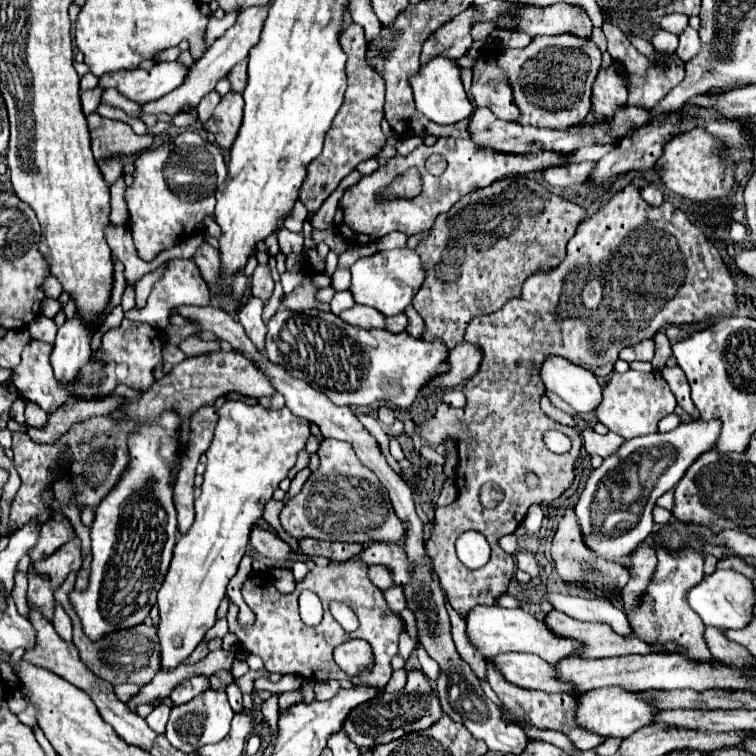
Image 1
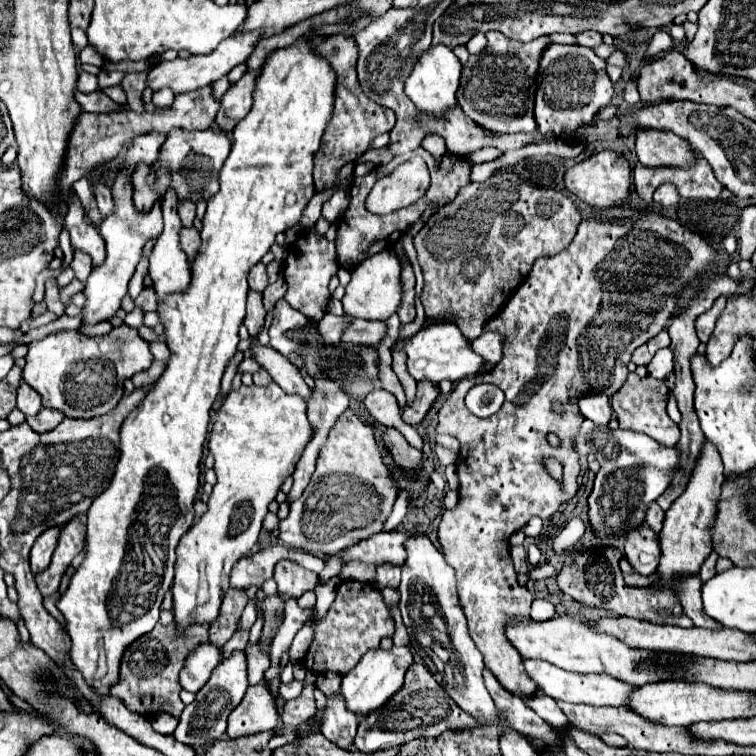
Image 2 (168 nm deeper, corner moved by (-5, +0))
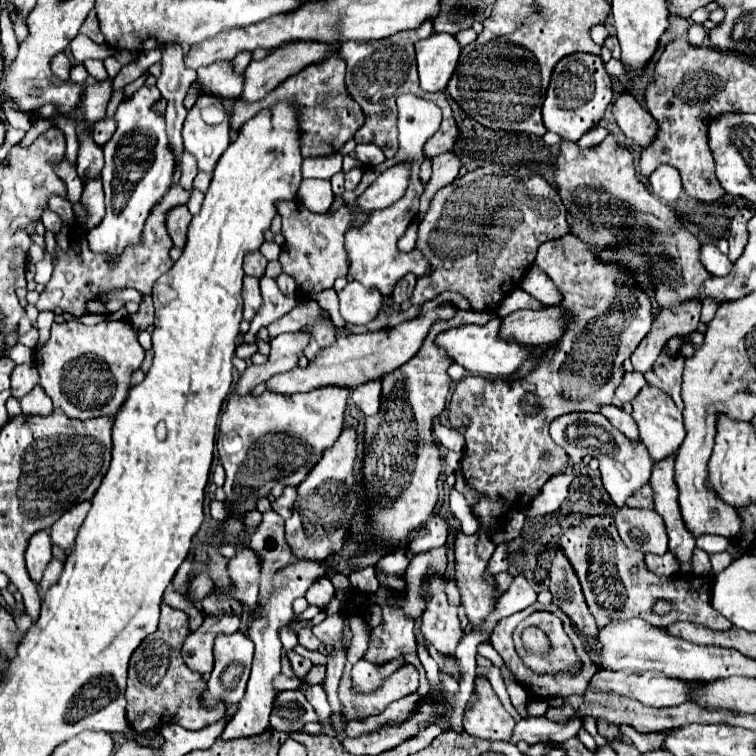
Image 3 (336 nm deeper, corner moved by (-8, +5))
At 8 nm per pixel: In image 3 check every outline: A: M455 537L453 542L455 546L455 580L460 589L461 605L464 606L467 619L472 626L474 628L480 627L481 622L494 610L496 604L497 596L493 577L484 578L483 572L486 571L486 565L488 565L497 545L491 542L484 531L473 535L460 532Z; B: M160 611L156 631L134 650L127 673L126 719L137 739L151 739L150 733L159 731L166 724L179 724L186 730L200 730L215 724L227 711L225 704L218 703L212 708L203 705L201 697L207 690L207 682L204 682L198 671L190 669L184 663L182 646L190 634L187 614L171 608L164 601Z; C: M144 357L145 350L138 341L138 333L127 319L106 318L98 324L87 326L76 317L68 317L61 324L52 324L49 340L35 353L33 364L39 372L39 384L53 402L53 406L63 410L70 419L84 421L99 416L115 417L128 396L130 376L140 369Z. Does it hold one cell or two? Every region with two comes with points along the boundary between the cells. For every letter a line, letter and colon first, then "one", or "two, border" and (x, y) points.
A: one
B: one
C: one

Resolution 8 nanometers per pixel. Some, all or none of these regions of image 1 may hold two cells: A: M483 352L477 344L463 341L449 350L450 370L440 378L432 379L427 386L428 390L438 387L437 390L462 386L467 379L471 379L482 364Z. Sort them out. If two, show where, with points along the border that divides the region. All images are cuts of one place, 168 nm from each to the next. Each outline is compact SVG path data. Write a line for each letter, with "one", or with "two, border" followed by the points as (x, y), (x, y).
A: one

